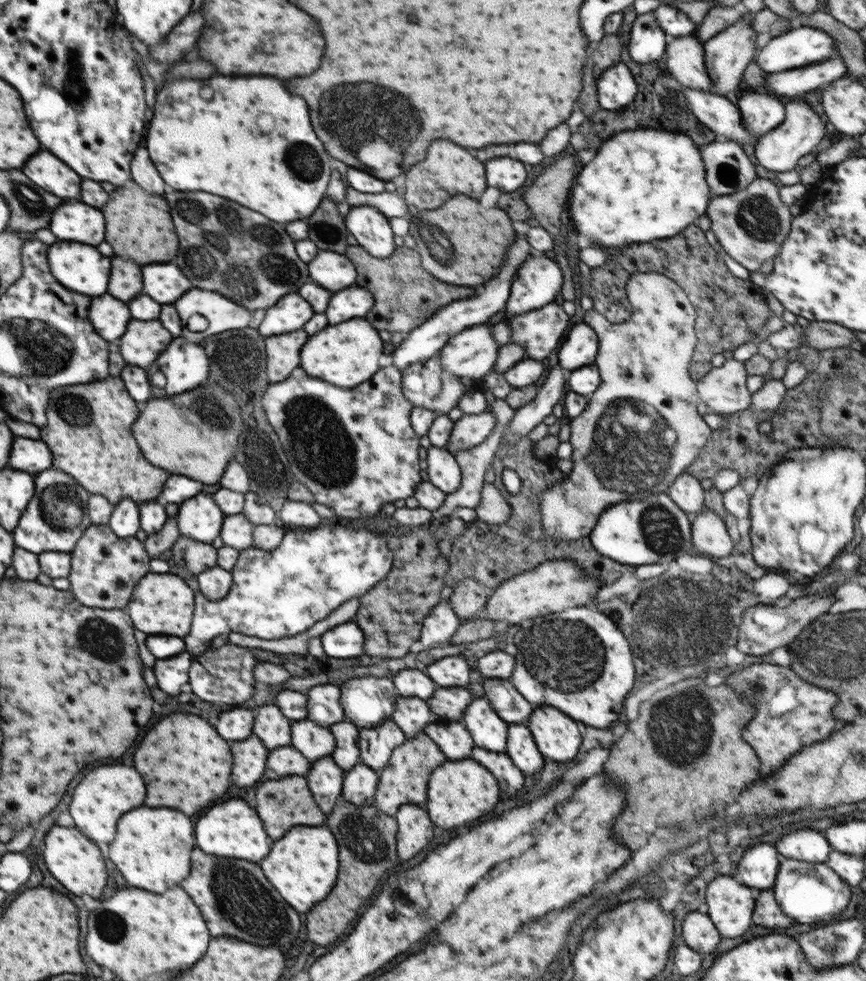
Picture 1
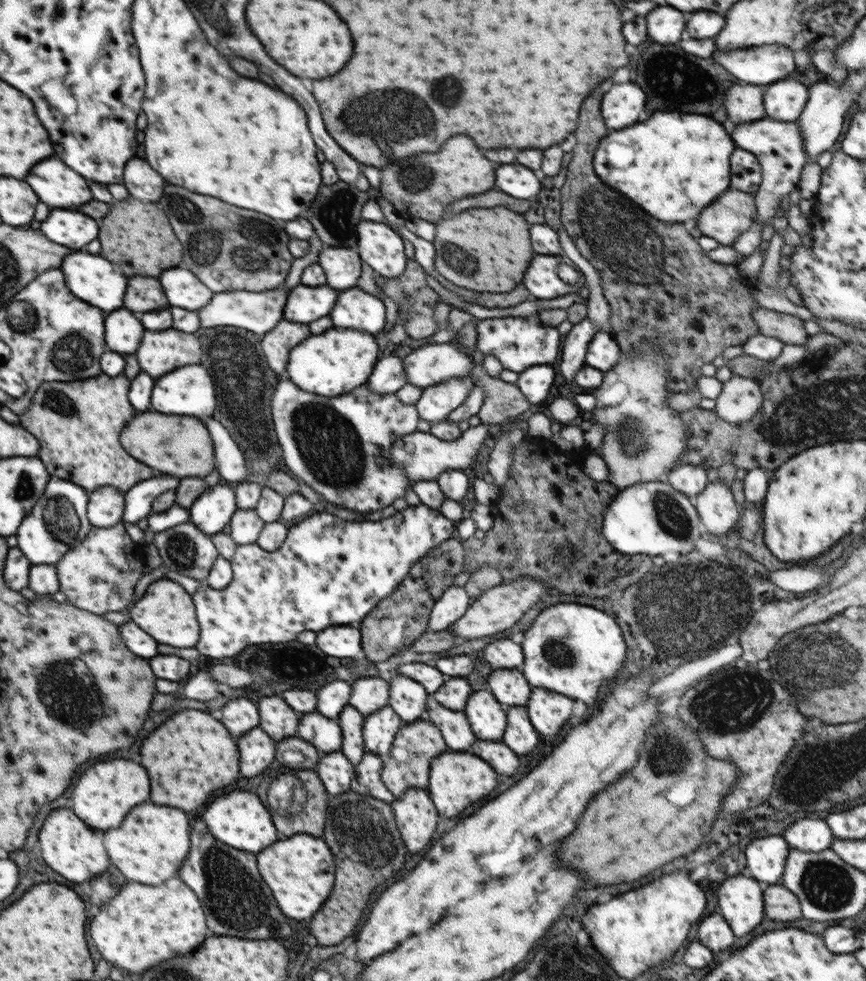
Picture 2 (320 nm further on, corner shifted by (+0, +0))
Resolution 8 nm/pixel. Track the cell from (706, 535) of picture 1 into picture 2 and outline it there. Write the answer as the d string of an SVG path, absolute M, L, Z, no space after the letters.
M718 479L709 482L700 494L693 498L702 528L712 534L732 532L742 517L741 506L736 504L731 487Z

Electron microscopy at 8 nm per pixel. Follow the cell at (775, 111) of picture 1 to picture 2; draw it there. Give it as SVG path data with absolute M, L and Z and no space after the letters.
M778 80L763 92L766 118L775 121L798 121L806 102L809 88L798 80Z

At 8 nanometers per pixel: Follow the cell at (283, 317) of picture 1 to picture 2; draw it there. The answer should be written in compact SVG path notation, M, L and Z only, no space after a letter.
M298 284L290 290L288 302L284 306L284 318L292 322L310 324L334 308L338 292L331 286L306 286Z

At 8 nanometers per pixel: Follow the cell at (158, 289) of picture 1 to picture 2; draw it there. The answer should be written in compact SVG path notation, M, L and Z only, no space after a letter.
M182 268L166 270L160 282L170 306L182 306L186 310L198 312L214 296L214 292L208 290L190 270L182 270Z

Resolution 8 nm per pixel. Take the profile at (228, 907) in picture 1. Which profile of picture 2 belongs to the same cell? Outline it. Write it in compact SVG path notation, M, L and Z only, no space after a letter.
M202 820L192 824L190 830L192 848L184 864L180 866L180 878L198 894L208 928L222 936L266 940L274 938L280 928L290 930L288 918L278 910L276 900L258 874L256 856L236 850L224 842L212 838L208 826Z

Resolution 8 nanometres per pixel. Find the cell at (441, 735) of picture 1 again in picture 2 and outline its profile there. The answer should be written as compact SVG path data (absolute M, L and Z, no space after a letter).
M432 696L427 700L427 712L424 718L433 722L444 737L448 750L468 750L477 739L464 716L464 712L454 712L440 706Z

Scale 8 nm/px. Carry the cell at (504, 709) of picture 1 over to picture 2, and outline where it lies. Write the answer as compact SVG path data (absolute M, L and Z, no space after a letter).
M520 668L518 669L496 669L494 672L492 672L492 676L490 676L490 680L488 680L488 686L490 686L490 692L496 697L496 700L498 702L501 702L501 704L508 704L508 706L503 706L504 708L509 707L509 706L526 706L526 703L529 701L530 695L531 695L531 689L532 687L529 685L529 682L527 681L527 678L523 675L523 672L521 671Z

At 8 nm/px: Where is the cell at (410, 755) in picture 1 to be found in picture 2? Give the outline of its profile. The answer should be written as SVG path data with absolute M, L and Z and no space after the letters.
M426 718L404 724L396 733L392 748L387 757L383 758L381 772L382 782L392 791L395 798L400 798L412 786L427 788L429 785L430 765L433 758L448 750L444 737L437 726Z

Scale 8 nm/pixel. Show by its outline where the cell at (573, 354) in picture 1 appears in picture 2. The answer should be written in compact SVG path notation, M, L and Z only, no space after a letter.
M600 331L588 345L585 363L606 373L620 362L621 353L617 340L609 332Z

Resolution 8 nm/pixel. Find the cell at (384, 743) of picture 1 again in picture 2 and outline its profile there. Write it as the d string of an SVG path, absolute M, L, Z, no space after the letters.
M390 705L383 706L365 717L363 722L363 741L368 753L388 756L396 733L404 725L403 720Z

